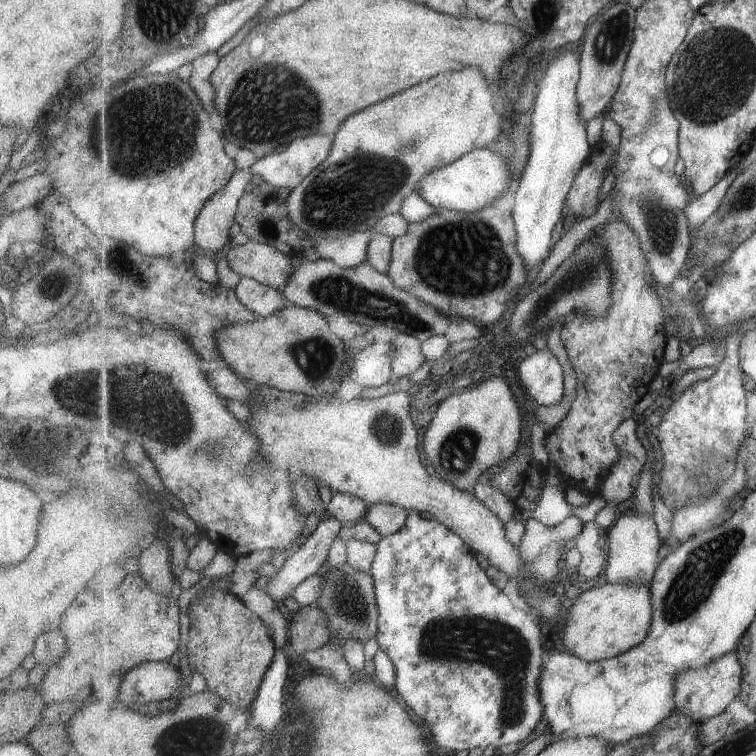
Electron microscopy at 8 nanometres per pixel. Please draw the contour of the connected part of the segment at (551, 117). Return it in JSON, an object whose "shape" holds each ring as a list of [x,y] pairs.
{"shape":[[[575,52],[558,54],[549,63],[544,76],[541,78],[541,86],[539,86],[534,104],[534,113],[530,118],[530,157],[526,169],[522,172],[518,189],[513,194],[511,208],[516,224],[517,250],[524,258],[528,274],[531,272],[532,276],[539,269],[543,260],[549,256],[551,246],[553,248],[557,238],[553,232],[555,224],[562,220],[561,214],[566,206],[566,198],[593,150],[593,147],[589,145],[589,140],[587,140],[587,123],[582,117],[578,101],[577,89],[580,74],[580,56],[577,56]]]}

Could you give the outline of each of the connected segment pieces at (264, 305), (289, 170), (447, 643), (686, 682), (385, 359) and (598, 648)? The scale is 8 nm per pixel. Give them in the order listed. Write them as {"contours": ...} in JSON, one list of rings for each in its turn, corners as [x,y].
{"contours":[[[[242,277],[234,289],[239,300],[261,317],[269,317],[287,306],[281,297],[283,288],[273,291],[270,286],[249,277]]],[[[317,134],[317,136],[307,136],[299,138],[293,144],[280,149],[279,153],[271,153],[258,161],[250,168],[252,174],[259,174],[263,180],[276,187],[289,187],[294,189],[301,184],[301,181],[314,172],[322,162],[327,160],[332,147],[334,146],[333,136]]],[[[415,509],[410,511],[406,525],[395,534],[382,537],[378,544],[378,553],[375,562],[370,570],[376,584],[376,594],[380,608],[380,627],[376,634],[379,648],[385,650],[395,663],[397,678],[394,693],[398,698],[409,706],[419,718],[429,724],[433,734],[433,741],[441,752],[447,750],[454,754],[461,750],[471,750],[471,748],[487,748],[503,746],[515,742],[523,742],[529,736],[533,736],[533,730],[541,722],[544,716],[544,704],[540,697],[540,684],[544,671],[544,662],[547,653],[543,648],[545,644],[545,634],[539,626],[537,617],[534,613],[522,610],[513,604],[513,600],[503,594],[487,576],[487,572],[481,568],[477,560],[476,552],[450,527],[445,526],[437,519],[427,520]]],[[[737,650],[725,653],[718,661],[700,669],[689,669],[675,679],[675,700],[677,710],[688,717],[701,721],[713,718],[727,710],[727,706],[742,693],[744,681],[743,665],[739,660]]],[[[374,341],[354,356],[350,378],[362,388],[377,388],[389,382],[394,375],[392,362],[396,353],[390,341]]],[[[609,583],[583,591],[571,608],[562,638],[572,655],[593,662],[610,659],[645,641],[654,620],[651,585]]]]}

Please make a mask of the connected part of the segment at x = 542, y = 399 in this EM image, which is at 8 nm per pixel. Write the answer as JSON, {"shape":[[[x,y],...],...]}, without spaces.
{"shape":[[[551,349],[536,351],[526,357],[517,372],[527,394],[540,407],[557,404],[563,398],[564,368]]]}

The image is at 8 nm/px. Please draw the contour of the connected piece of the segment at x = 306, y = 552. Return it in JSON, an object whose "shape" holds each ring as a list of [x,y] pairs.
{"shape":[[[327,515],[306,543],[289,554],[283,566],[269,578],[266,587],[269,594],[284,600],[301,582],[319,572],[319,568],[327,561],[329,548],[345,525],[339,519]]]}

